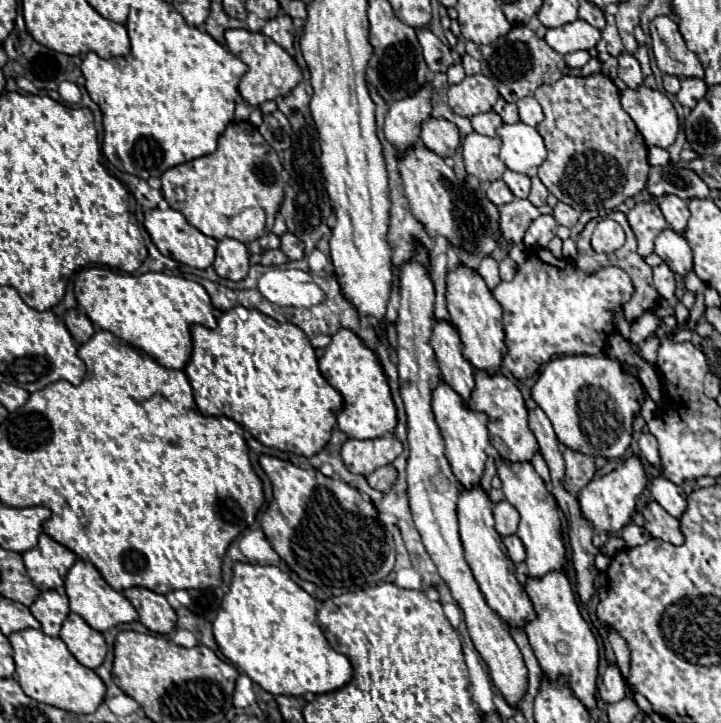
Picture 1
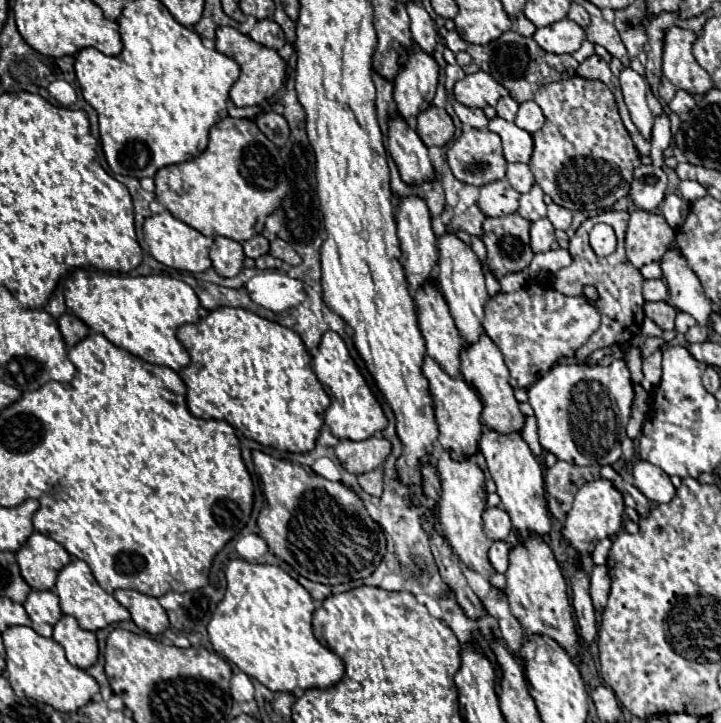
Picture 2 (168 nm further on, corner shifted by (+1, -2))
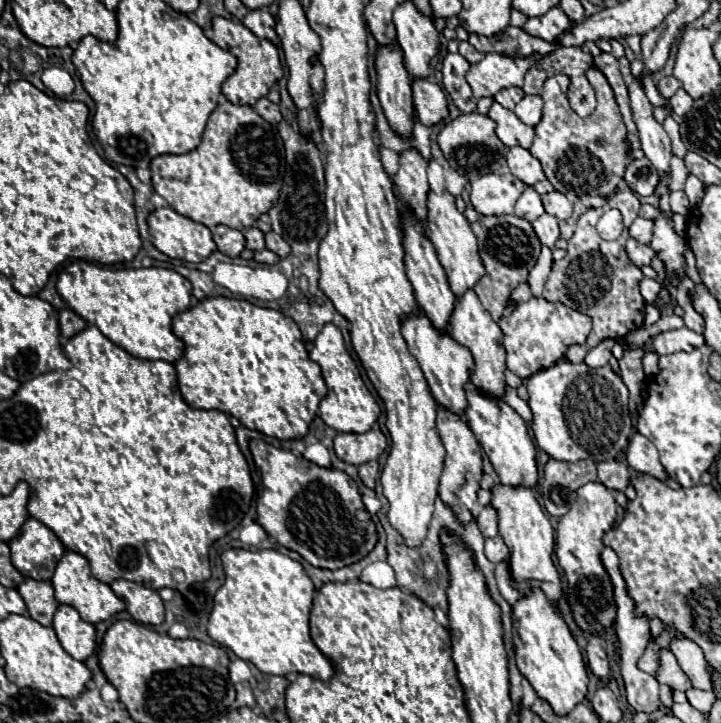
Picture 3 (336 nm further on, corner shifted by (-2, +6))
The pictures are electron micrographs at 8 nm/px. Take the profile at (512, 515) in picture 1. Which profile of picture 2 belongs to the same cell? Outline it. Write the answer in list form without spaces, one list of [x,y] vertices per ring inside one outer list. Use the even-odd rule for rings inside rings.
[[[493,507],[493,509],[485,509],[483,513],[483,529],[489,541],[505,541],[513,527],[507,511]]]

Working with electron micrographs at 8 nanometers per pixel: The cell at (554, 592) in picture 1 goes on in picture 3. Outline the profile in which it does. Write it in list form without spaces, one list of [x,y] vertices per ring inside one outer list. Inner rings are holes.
[[[496,485],[492,489],[492,503],[498,511],[498,527],[504,543],[510,549],[510,571],[514,589],[522,595],[530,595],[532,589],[542,589],[548,601],[558,607],[562,599],[562,581],[554,565],[554,529],[536,501],[536,491],[526,487],[504,487]]]

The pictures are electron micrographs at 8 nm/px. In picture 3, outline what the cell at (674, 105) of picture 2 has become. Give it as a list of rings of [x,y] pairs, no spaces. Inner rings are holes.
[[[678,89],[678,91],[670,97],[670,105],[672,105],[672,109],[674,109],[674,113],[676,113],[678,117],[686,115],[686,113],[692,109],[692,103],[694,103],[694,99],[692,99],[684,89]]]

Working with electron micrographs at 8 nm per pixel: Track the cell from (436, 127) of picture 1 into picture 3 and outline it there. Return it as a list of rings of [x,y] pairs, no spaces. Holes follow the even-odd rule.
[[[430,79],[412,81],[412,91],[416,117],[422,125],[434,127],[448,119],[448,101],[436,83],[432,83]]]

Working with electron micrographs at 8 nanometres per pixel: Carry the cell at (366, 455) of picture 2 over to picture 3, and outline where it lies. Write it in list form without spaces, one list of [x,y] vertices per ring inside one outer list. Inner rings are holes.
[[[370,429],[368,433],[338,433],[334,439],[336,455],[352,465],[362,465],[378,459],[386,449],[386,437],[380,429]]]

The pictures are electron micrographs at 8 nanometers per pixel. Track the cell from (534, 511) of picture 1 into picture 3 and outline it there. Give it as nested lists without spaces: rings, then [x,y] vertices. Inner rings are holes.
[[[468,387],[466,393],[468,393],[468,413],[466,413],[468,427],[480,441],[482,449],[486,451],[490,463],[494,465],[494,471],[500,477],[500,483],[506,487],[530,487],[530,489],[536,487],[538,483],[536,447],[528,435],[524,419],[502,399],[494,399],[480,391],[472,391],[472,387]]]

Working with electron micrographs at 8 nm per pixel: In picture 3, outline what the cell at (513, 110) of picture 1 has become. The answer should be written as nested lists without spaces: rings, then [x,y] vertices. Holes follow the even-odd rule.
[[[508,87],[508,89],[502,89],[502,91],[498,91],[496,95],[494,95],[494,99],[502,105],[502,107],[506,107],[506,109],[514,109],[516,107],[516,103],[520,101],[524,97],[524,91],[520,89],[520,87]]]

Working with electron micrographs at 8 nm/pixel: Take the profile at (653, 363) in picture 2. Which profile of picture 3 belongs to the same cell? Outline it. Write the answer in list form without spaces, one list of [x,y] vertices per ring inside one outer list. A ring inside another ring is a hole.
[[[654,351],[646,352],[642,358],[642,365],[647,377],[654,377],[659,373],[659,356]]]

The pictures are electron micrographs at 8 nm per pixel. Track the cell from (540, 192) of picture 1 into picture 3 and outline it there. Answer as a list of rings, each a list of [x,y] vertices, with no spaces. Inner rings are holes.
[[[526,187],[524,193],[522,193],[522,197],[516,201],[514,213],[516,213],[518,217],[528,219],[528,221],[538,219],[538,217],[544,213],[544,205],[542,205],[540,193],[536,193],[534,187]]]

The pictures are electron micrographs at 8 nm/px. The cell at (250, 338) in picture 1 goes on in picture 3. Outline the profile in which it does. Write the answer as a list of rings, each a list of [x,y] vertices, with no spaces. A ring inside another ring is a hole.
[[[210,297],[196,307],[178,313],[172,319],[172,331],[186,345],[186,353],[174,363],[178,371],[178,387],[184,401],[194,409],[218,409],[236,417],[244,427],[256,429],[276,439],[302,439],[308,425],[318,413],[320,401],[328,389],[322,379],[320,365],[316,365],[306,351],[298,325],[274,309],[258,307],[244,299]]]

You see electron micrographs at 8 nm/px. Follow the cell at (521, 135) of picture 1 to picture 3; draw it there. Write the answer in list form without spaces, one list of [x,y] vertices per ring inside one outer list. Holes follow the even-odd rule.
[[[494,101],[488,117],[496,121],[496,135],[506,147],[518,145],[518,147],[530,149],[532,139],[534,139],[534,127],[522,123],[514,111],[508,111],[500,103]]]

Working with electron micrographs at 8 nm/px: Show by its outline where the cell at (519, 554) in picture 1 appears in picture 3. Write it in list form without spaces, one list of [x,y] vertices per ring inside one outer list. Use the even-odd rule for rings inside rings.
[[[496,535],[492,539],[486,539],[486,557],[492,563],[508,561],[508,547],[504,545],[504,539],[500,535]]]

